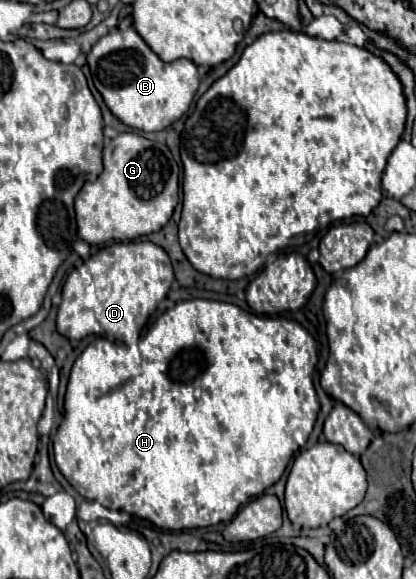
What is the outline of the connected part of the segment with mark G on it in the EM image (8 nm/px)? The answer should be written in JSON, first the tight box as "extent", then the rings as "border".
{"extent":[75,133,179,245],"border":[[[121,133],[103,149],[103,171],[95,183],[87,183],[75,197],[77,231],[89,245],[103,245],[107,241],[131,241],[153,231],[159,231],[173,215],[179,191],[179,167],[167,145],[149,141],[139,133]]]}

